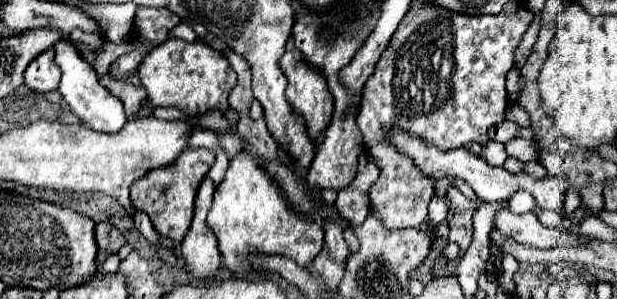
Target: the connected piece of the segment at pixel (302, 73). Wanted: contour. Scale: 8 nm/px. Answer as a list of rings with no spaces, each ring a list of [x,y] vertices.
[[[293,40],[287,42],[287,50],[285,50],[285,54],[281,56],[281,60],[279,60],[279,68],[283,70],[285,78],[289,80],[289,86],[287,86],[285,96],[287,96],[287,100],[291,102],[293,112],[299,114],[299,116],[303,116],[303,118],[307,120],[309,136],[311,136],[313,140],[321,140],[321,138],[323,138],[323,132],[325,132],[325,128],[329,126],[331,116],[333,116],[333,96],[331,96],[331,92],[329,92],[329,88],[327,88],[327,80],[323,78],[323,72],[317,70],[315,66],[311,66],[311,64],[303,58],[303,54],[295,50]]]

